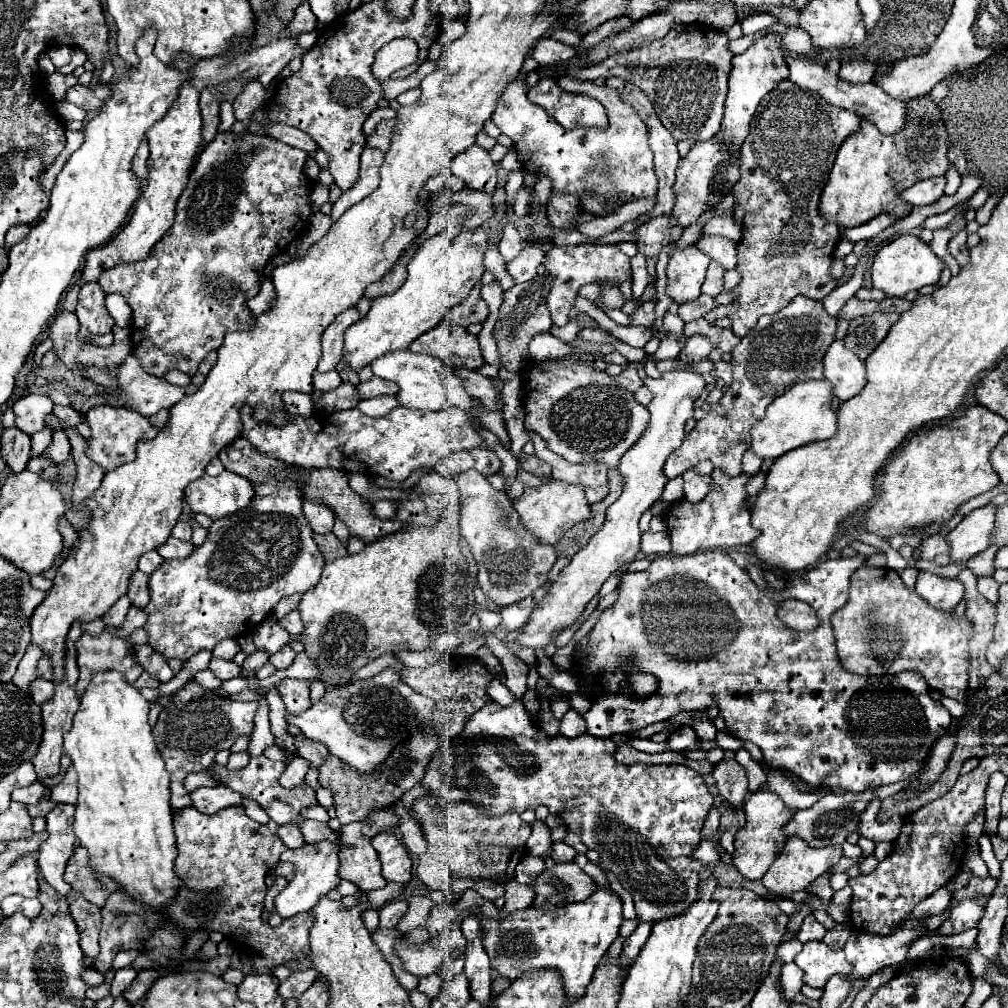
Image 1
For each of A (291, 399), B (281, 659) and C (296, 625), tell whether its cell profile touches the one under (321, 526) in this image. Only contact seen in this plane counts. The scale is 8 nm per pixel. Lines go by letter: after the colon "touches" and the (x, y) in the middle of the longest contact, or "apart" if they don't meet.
A: apart
B: apart
C: apart

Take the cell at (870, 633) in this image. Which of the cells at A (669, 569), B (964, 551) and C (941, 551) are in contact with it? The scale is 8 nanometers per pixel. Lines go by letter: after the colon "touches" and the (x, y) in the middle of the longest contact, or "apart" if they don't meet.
A: touches (836, 648)
B: apart
C: apart

